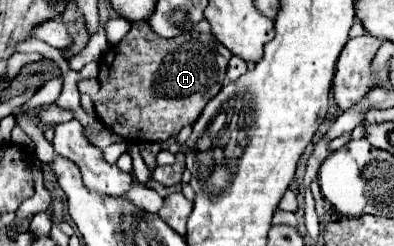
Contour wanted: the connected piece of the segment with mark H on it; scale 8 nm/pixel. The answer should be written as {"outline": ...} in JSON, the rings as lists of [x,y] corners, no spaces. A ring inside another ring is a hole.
{"outline":[[[146,21],[132,23],[128,35],[116,47],[112,47],[112,51],[100,57],[100,73],[98,73],[100,93],[94,99],[96,113],[112,133],[126,135],[134,143],[156,141],[156,139],[166,141],[170,135],[180,133],[184,125],[192,125],[202,113],[204,105],[212,97],[216,97],[216,93],[222,89],[230,57],[232,53],[212,33],[192,31],[164,39],[152,33]]]}

